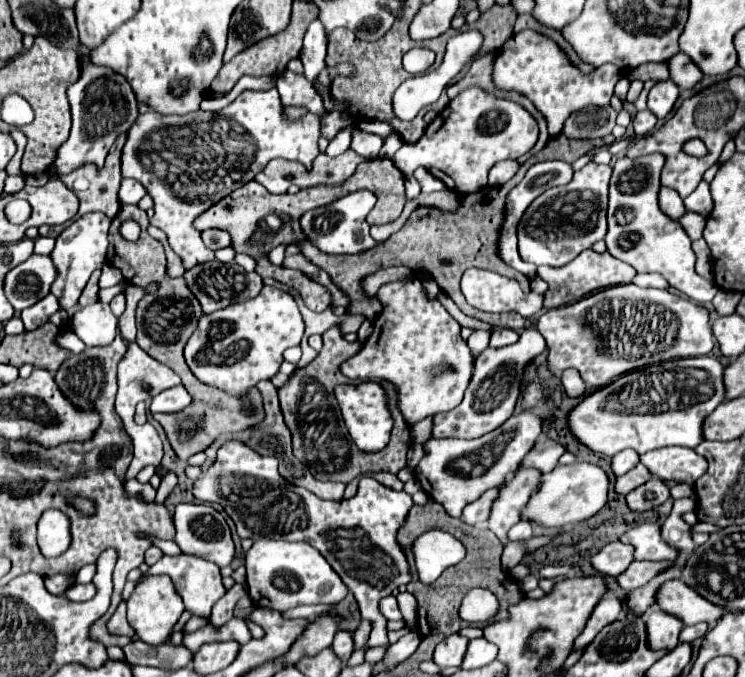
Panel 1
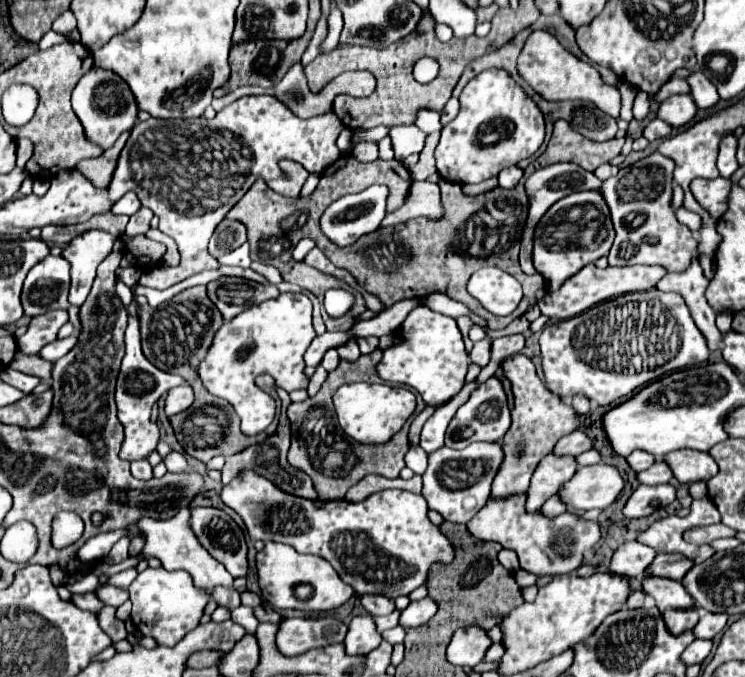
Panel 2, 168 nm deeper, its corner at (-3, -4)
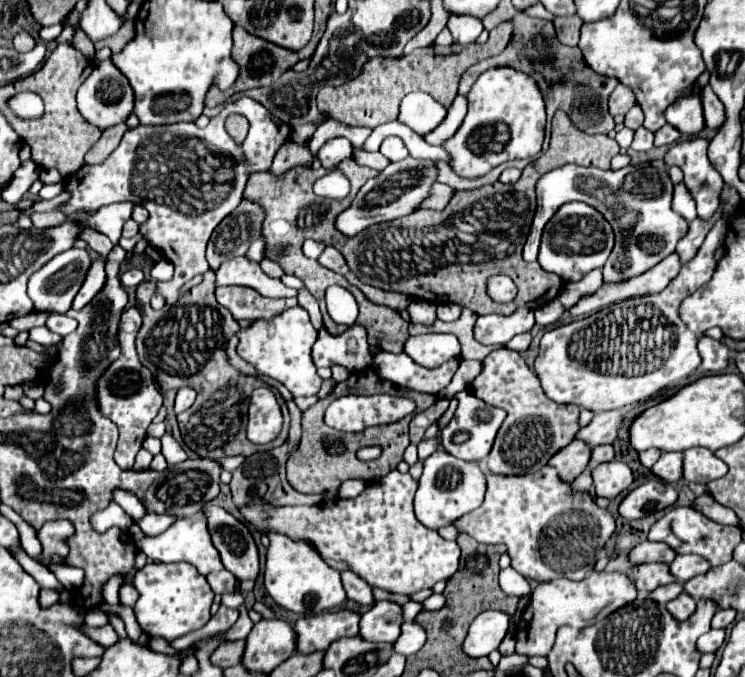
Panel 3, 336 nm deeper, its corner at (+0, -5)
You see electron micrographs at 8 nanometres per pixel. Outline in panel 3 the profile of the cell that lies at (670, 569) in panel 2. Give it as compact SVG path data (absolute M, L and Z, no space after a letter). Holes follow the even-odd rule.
M678 554L676 560L670 564L670 572L676 576L678 582L688 582L692 576L708 572L708 560L696 554Z

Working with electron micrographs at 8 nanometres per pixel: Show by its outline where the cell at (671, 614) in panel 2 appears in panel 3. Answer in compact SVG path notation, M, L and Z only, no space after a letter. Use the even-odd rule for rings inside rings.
M682 592L678 598L670 600L670 602L666 604L666 608L668 608L668 612L670 612L676 620L686 620L686 618L694 612L696 602L692 600L692 596L688 596L686 592Z

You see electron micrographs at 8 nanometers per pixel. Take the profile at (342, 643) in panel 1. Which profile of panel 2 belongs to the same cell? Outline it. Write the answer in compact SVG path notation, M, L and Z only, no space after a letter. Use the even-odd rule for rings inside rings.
M353 617L349 623L349 631L345 635L345 651L347 655L367 655L381 643L381 635L375 631L373 617Z

